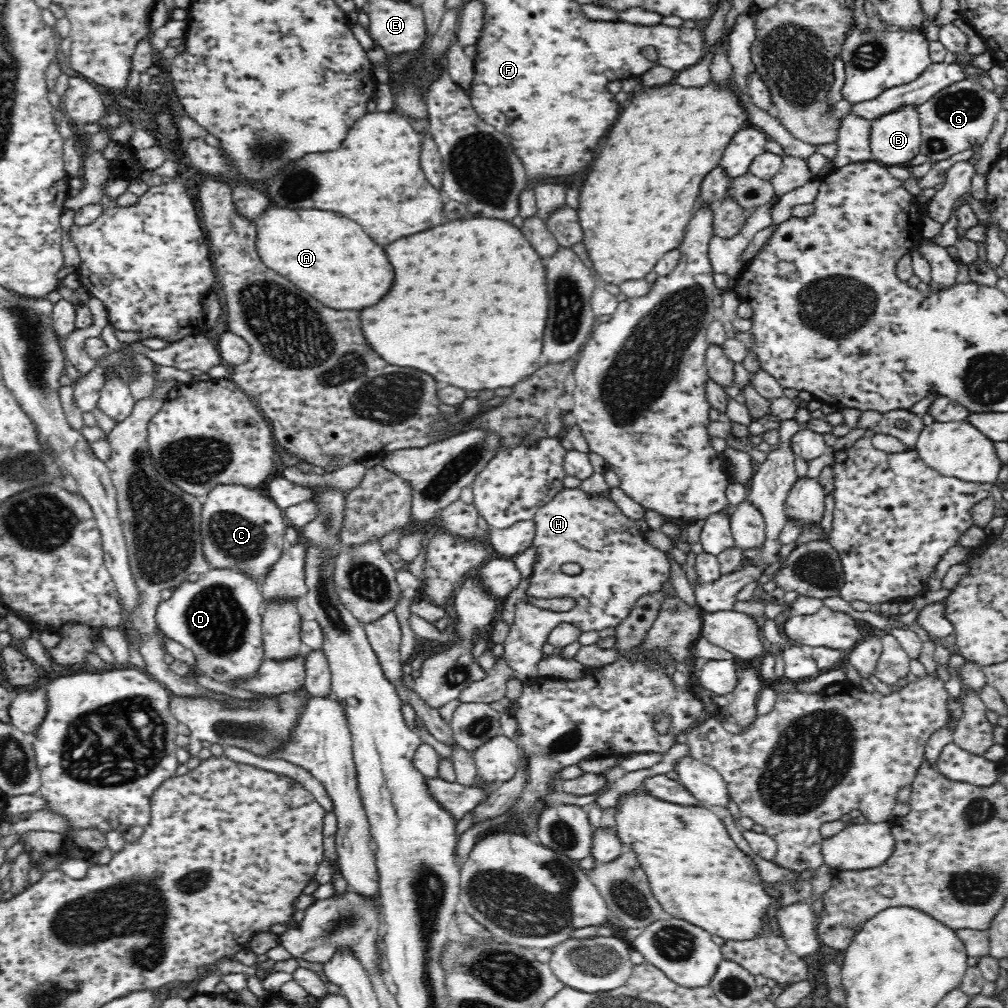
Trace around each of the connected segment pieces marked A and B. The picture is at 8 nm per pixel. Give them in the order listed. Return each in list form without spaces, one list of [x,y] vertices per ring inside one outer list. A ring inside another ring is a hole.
[[[268,206],[256,219],[257,233],[255,245],[262,262],[280,276],[288,276],[302,292],[320,300],[324,306],[334,310],[364,310],[378,304],[394,284],[394,268],[388,262],[382,246],[372,242],[366,232],[348,218],[326,210],[284,210]]]
[[[906,103],[869,121],[869,150],[872,160],[876,160],[884,166],[910,167],[910,160],[919,154],[919,142],[921,141],[918,108],[919,106],[914,103]]]

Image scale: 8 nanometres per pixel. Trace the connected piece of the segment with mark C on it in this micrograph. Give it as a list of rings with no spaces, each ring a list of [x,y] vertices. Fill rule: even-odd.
[[[242,483],[213,486],[201,501],[202,548],[210,566],[240,569],[262,580],[286,546],[284,510],[262,488]]]

